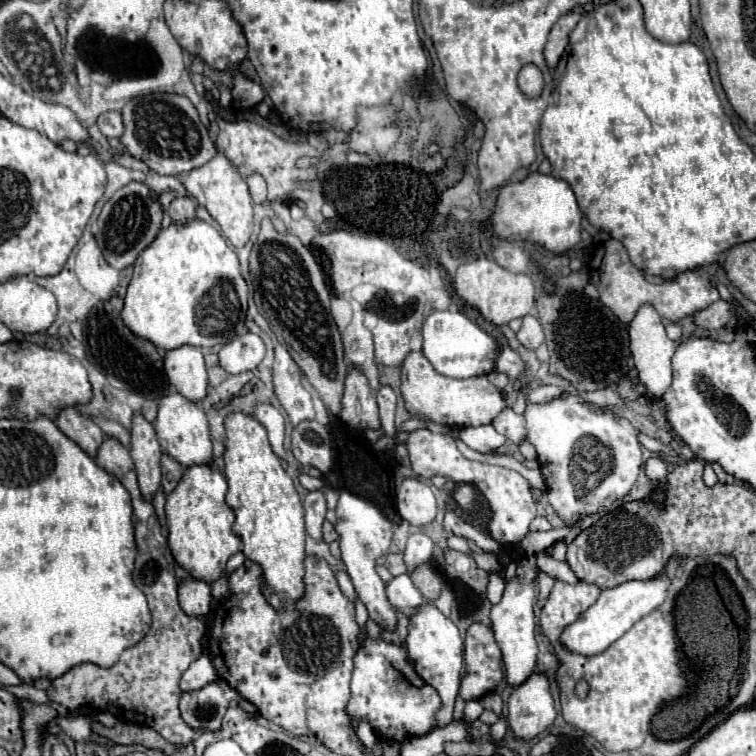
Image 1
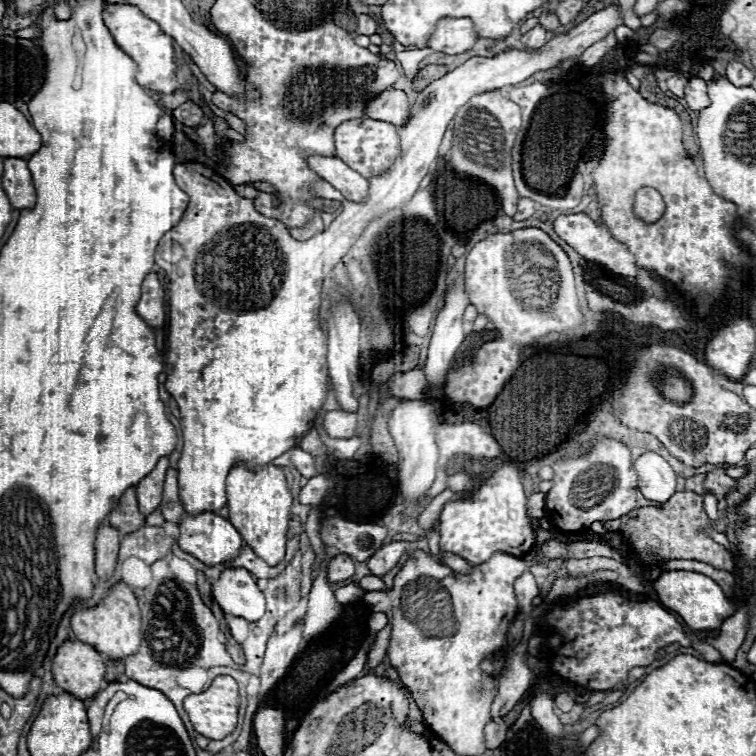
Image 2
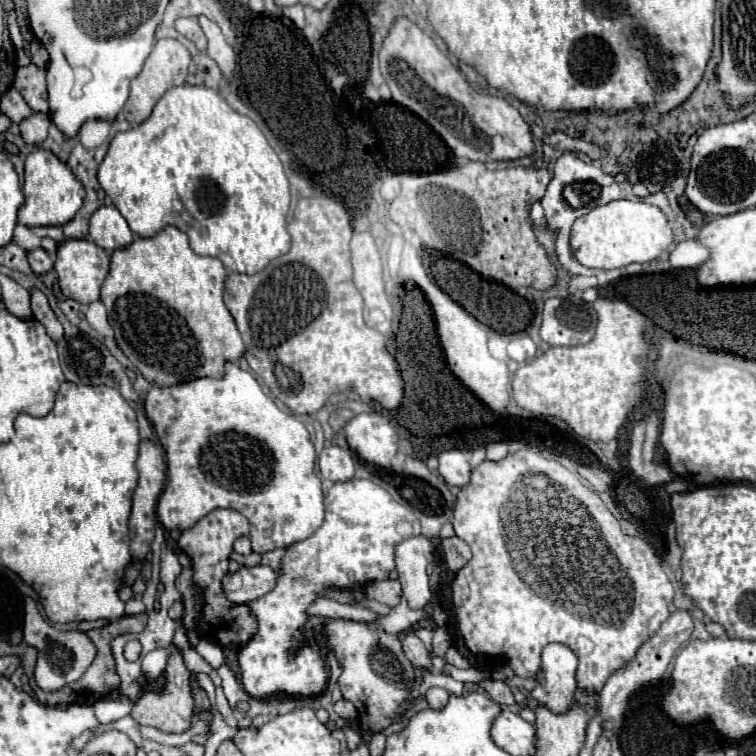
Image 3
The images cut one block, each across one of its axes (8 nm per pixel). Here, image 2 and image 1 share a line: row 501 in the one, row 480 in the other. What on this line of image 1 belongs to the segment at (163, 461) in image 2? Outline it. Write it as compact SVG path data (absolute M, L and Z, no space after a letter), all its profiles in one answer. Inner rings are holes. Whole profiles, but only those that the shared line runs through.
M136 412L134 420L132 420L130 454L132 454L132 460L136 464L138 486L142 490L142 498L146 498L150 502L160 488L162 448L158 444L154 426L140 412Z

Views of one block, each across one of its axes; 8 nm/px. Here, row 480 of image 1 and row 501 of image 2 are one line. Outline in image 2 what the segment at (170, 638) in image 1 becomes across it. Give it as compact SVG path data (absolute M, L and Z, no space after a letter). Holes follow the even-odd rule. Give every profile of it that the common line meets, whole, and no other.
M134 486L124 492L120 504L110 512L108 524L110 524L112 528L116 528L118 532L122 532L122 534L136 532L140 526L146 524L146 516L140 514L140 510L138 510Z

